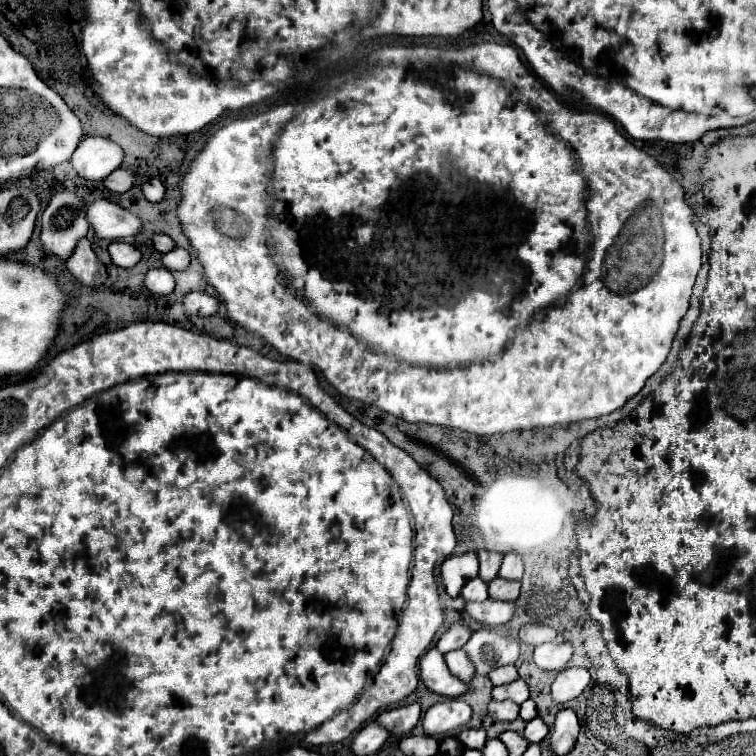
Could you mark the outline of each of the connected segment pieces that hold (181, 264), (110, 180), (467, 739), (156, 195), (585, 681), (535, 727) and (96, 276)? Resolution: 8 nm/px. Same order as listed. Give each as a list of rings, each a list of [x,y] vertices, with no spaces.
[[[173,248],[161,256],[161,264],[167,270],[185,270],[189,266],[189,252],[183,248]]]
[[[123,168],[113,170],[113,172],[103,180],[105,188],[107,188],[107,190],[111,190],[111,192],[117,192],[117,194],[127,192],[127,190],[133,186],[133,182],[135,182],[133,174],[131,174],[129,170],[123,170]]]
[[[465,728],[461,734],[459,734],[459,740],[465,744],[465,748],[475,748],[475,750],[481,750],[485,746],[485,740],[487,740],[487,734],[483,728],[479,730],[473,730],[473,728]]]
[[[151,178],[151,180],[143,182],[141,184],[141,190],[143,190],[143,194],[145,194],[145,198],[149,202],[161,202],[163,200],[163,194],[165,194],[165,186],[161,184],[159,178]]]
[[[565,668],[557,674],[551,686],[551,696],[553,702],[565,704],[573,698],[577,698],[591,682],[591,676],[585,668]]]
[[[533,718],[533,720],[525,726],[523,736],[525,736],[529,742],[539,744],[539,742],[547,736],[547,732],[549,732],[549,728],[545,726],[545,722],[541,722],[541,718]]]
[[[83,238],[81,244],[77,244],[77,250],[67,260],[67,270],[83,286],[99,288],[107,280],[107,268],[99,262],[87,238]]]

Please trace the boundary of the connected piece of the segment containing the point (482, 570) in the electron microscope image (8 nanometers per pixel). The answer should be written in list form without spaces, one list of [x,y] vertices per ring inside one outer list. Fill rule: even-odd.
[[[479,550],[479,552],[477,552],[477,558],[479,558],[479,578],[489,584],[489,582],[497,576],[503,556],[501,556],[501,554],[495,554],[495,552]]]

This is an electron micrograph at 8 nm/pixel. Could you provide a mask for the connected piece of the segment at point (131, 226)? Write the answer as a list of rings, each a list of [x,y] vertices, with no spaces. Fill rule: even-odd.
[[[95,200],[87,210],[87,220],[95,234],[105,240],[135,236],[141,228],[141,218],[109,200]]]

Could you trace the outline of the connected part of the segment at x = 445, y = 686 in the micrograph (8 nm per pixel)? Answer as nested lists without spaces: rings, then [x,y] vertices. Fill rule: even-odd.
[[[431,648],[419,662],[419,676],[423,680],[423,684],[441,696],[447,698],[457,698],[461,694],[467,692],[467,684],[463,684],[459,678],[453,678],[443,654],[437,648]]]

